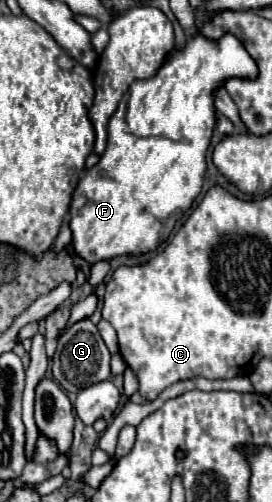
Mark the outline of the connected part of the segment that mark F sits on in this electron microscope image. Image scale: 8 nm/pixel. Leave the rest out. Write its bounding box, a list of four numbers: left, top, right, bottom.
[69,33,255,265]

